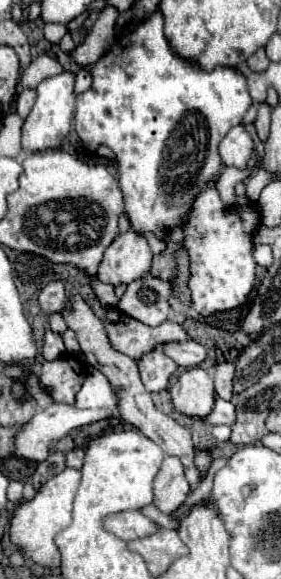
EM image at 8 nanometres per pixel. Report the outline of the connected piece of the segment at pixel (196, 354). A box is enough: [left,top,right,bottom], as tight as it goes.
[163,339,205,369]

